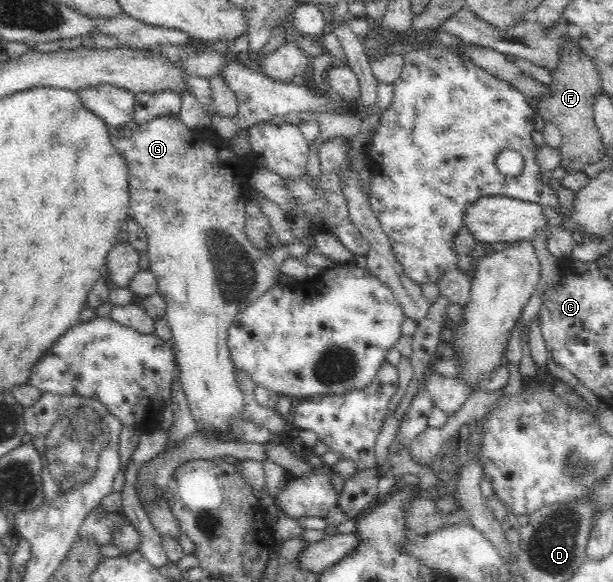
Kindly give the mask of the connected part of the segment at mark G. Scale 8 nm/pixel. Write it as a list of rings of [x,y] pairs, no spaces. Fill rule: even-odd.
[[[179,113],[158,116],[153,120],[147,121],[143,127],[134,126],[134,122],[131,120],[131,124],[127,124],[121,128],[108,126],[108,131],[113,147],[125,157],[125,162],[128,166],[130,194],[128,216],[133,220],[136,220],[138,224],[141,224],[146,232],[147,252],[150,262],[149,270],[156,276],[157,283],[159,283],[158,293],[166,302],[165,319],[167,323],[169,323],[169,328],[171,329],[171,343],[175,347],[175,356],[180,368],[179,379],[182,383],[182,389],[185,391],[198,430],[204,430],[209,438],[215,439],[217,436],[213,436],[209,430],[213,430],[213,432],[215,432],[215,430],[227,430],[227,428],[229,428],[229,422],[242,412],[247,401],[245,393],[237,386],[237,381],[235,380],[235,365],[230,357],[230,348],[228,347],[229,327],[236,319],[237,313],[245,310],[251,302],[257,300],[257,298],[265,294],[269,288],[272,288],[277,284],[277,278],[279,278],[279,274],[275,273],[277,272],[277,268],[285,262],[285,259],[292,256],[287,245],[281,244],[274,248],[273,251],[265,253],[265,251],[261,251],[255,247],[255,245],[253,245],[253,243],[251,243],[245,236],[244,204],[248,201],[247,194],[252,191],[249,186],[250,172],[255,168],[255,164],[262,164],[263,167],[269,169],[269,171],[277,173],[277,175],[283,179],[285,184],[289,181],[298,181],[299,179],[302,179],[306,174],[305,166],[307,166],[307,161],[309,159],[311,138],[302,135],[295,123],[285,122],[281,125],[275,125],[271,121],[265,121],[253,125],[248,130],[245,129],[245,131],[248,131],[249,151],[247,153],[237,154],[233,151],[234,138],[225,140],[221,139],[216,133],[212,133],[208,129],[190,129],[186,124],[183,124]]]

